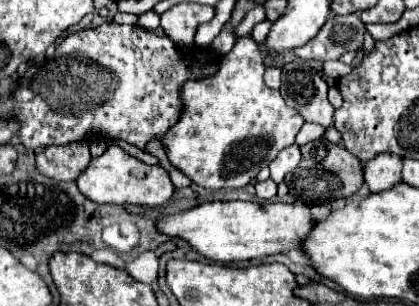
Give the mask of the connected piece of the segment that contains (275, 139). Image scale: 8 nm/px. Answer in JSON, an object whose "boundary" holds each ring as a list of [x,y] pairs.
{"boundary":[[[244,36],[220,60],[220,72],[214,78],[182,86],[184,112],[164,136],[164,144],[170,162],[198,186],[214,190],[244,188],[256,180],[256,174],[280,150],[294,144],[304,120],[296,110],[288,108],[278,90],[264,84],[262,76],[264,62],[258,44]]]}

